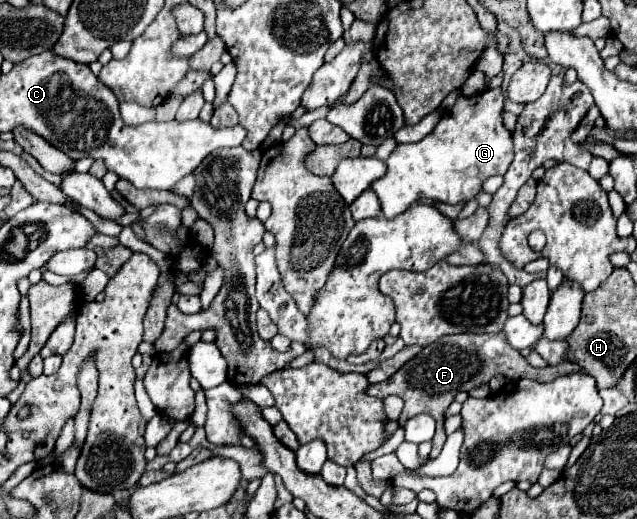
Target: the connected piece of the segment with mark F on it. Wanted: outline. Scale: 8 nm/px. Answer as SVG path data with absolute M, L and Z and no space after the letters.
M461 333L461 335L445 335L441 339L437 339L433 345L427 345L421 349L421 353L417 353L417 357L413 357L411 361L407 361L393 377L389 377L387 381L375 383L367 387L367 393L373 397L389 397L389 395L397 395L405 401L403 413L399 417L399 423L403 423L409 417L415 417L419 413L427 413L437 421L437 431L433 437L433 449L431 449L431 457L437 457L443 449L445 443L445 431L443 431L443 411L453 403L455 395L459 391L471 391L477 385L489 383L489 379L497 373L503 375L511 375L513 379L535 379L539 383L549 383L561 375L569 375L569 373L577 373L581 371L579 365L563 361L561 365L551 365L545 369L535 369L527 363L527 359L513 349L507 341L503 333L485 333L485 335L475 335L475 333Z

